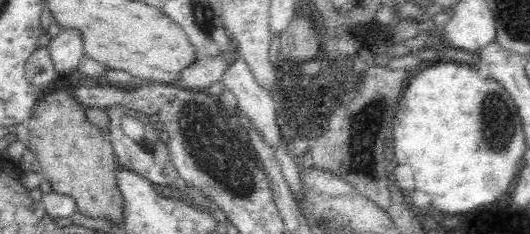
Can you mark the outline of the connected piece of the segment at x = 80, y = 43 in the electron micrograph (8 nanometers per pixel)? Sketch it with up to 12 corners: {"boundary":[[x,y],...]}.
{"boundary":[[77,28],[51,38],[49,54],[59,76],[78,67],[84,38]]}

